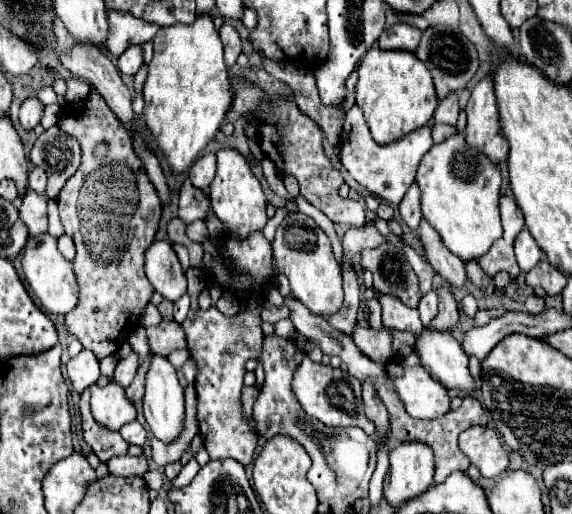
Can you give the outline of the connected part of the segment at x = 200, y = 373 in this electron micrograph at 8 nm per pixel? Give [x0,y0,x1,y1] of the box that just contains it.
[183,303,263,465]

